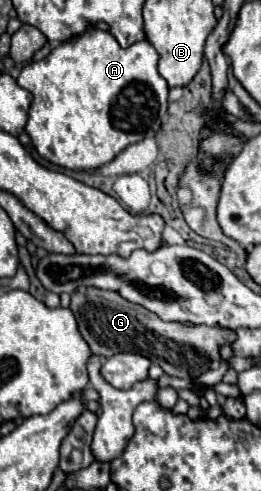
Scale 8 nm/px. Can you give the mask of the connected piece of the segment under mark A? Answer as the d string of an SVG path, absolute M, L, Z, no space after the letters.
M90 26L88 32L62 42L44 60L26 64L16 82L32 94L26 132L38 154L62 168L90 170L112 162L126 146L154 136L162 124L162 112L168 110L168 84L158 74L158 60L160 56L148 40L122 48L110 32Z

